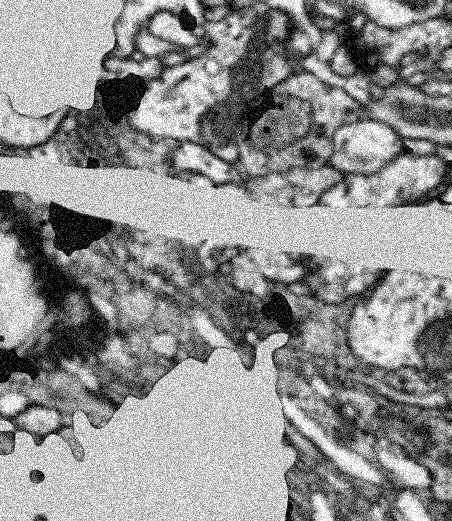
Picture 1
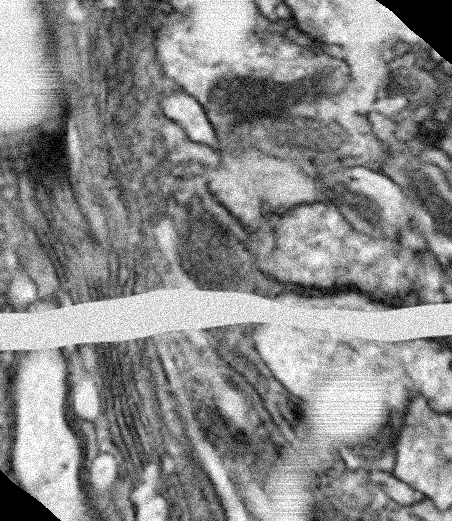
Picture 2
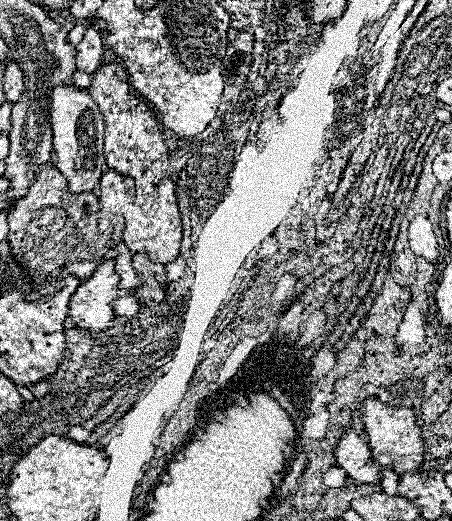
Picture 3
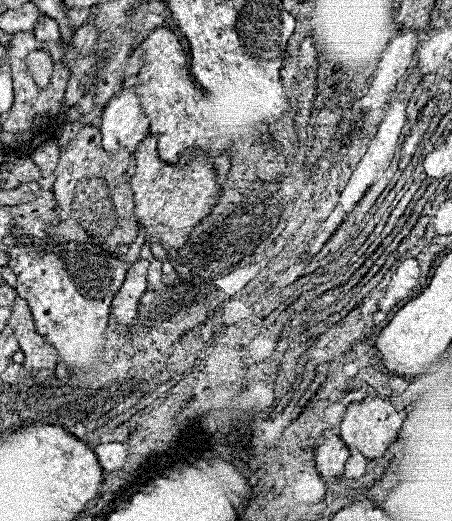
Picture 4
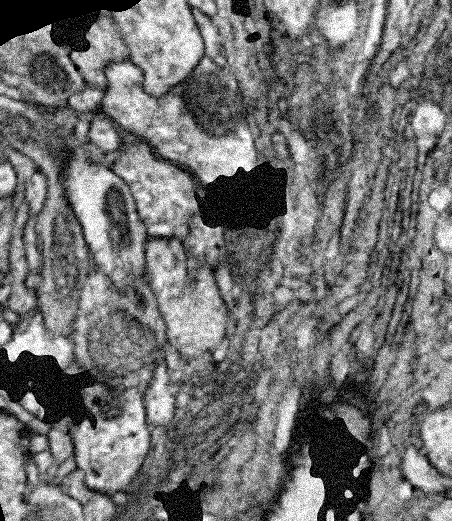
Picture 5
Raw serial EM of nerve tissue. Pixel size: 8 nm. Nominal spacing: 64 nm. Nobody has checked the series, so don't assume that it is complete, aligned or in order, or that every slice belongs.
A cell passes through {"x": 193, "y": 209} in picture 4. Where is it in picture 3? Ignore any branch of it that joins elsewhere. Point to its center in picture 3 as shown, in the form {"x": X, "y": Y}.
{"x": 153, "y": 219}

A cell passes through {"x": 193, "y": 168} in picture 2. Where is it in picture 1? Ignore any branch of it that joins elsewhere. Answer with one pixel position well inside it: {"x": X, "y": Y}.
{"x": 223, "y": 255}

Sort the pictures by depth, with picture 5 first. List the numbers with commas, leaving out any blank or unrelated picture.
5, 3, 2, 1, 4

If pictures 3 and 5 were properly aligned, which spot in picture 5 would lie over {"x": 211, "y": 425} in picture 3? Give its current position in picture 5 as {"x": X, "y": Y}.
{"x": 299, "y": 470}

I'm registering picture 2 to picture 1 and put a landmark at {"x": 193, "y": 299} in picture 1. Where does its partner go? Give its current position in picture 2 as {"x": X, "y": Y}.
{"x": 138, "y": 195}

